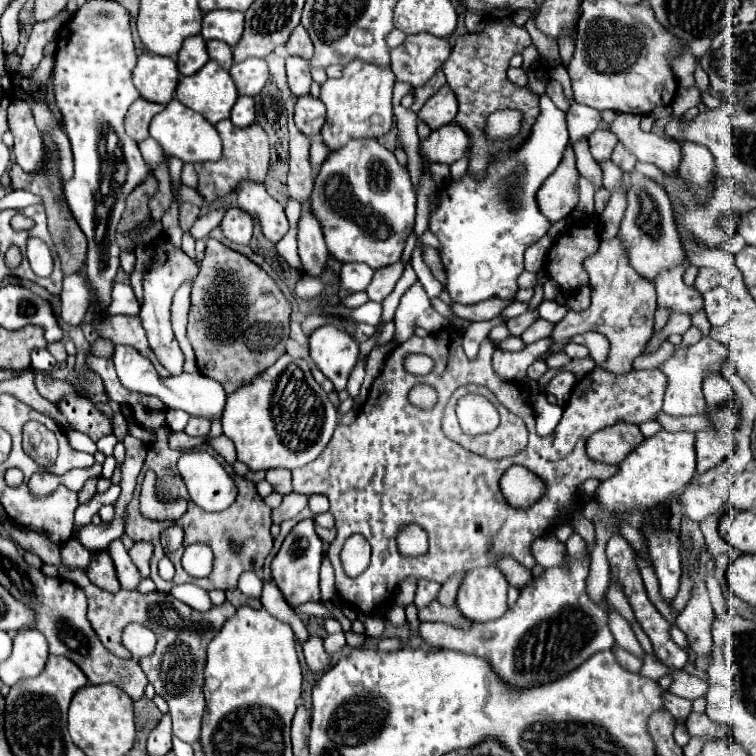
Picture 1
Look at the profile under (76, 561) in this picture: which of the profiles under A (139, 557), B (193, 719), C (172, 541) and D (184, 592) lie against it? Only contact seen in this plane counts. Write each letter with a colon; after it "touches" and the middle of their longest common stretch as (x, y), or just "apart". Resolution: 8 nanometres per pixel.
A: apart
B: touches (65, 564)
C: apart
D: apart

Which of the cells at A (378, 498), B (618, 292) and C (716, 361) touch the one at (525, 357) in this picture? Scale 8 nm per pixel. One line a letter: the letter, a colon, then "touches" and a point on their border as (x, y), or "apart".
A: touches (497, 373)
B: touches (550, 344)
C: apart

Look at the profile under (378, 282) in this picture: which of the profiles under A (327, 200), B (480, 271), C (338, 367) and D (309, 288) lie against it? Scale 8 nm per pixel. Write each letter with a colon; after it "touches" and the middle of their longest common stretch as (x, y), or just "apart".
A: touches (388, 265)
B: apart
C: apart
D: apart

